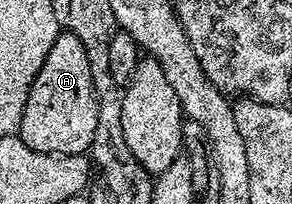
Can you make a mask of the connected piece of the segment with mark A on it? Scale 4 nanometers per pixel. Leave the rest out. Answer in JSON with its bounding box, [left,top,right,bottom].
[17,31,97,155]

